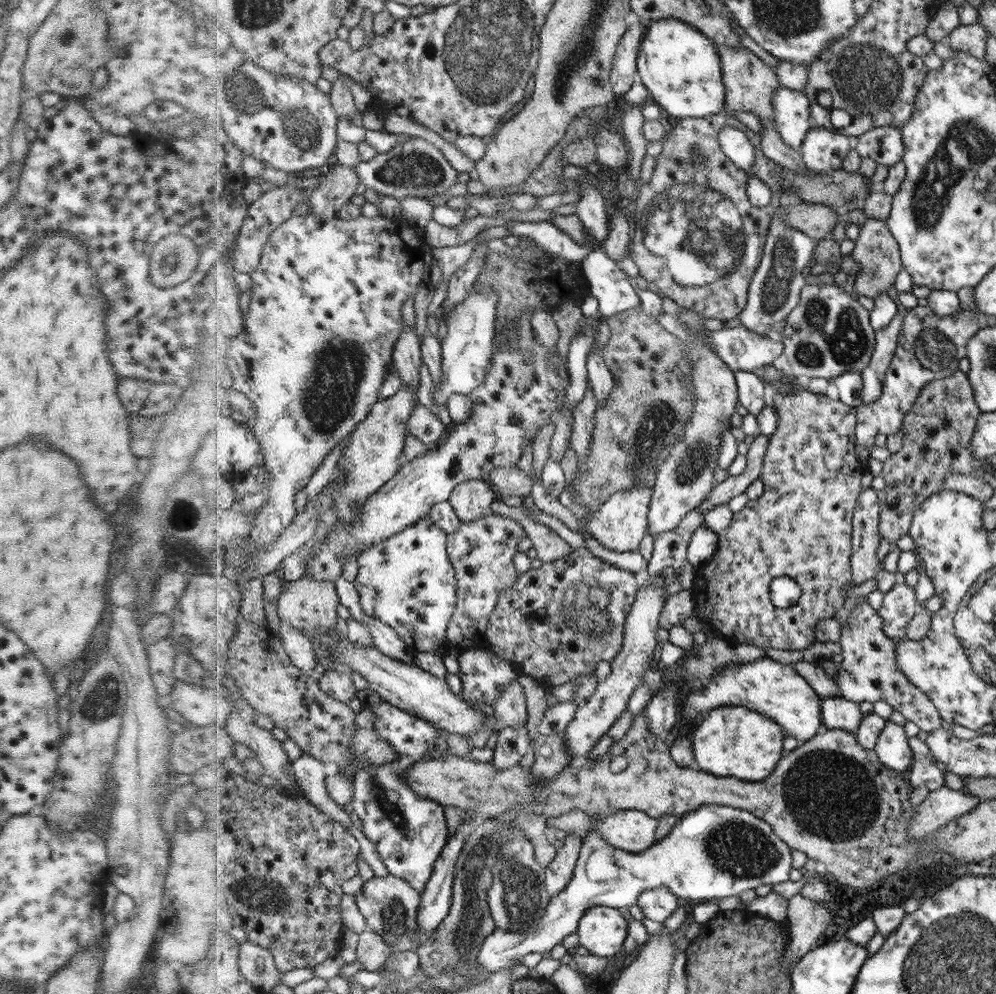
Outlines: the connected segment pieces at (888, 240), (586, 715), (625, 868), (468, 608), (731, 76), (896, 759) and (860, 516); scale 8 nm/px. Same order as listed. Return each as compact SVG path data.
M874 218L867 219L864 226L859 228L859 235L855 240L851 256L841 254L841 270L834 273L835 284L844 286L849 276L855 275L855 295L874 299L887 292L902 268L903 262L900 262L901 252L898 252L898 245L895 235L891 233L890 226L886 221Z
M669 572L655 575L653 580L647 581L641 591L637 592L636 600L626 617L624 640L620 652L609 662L612 671L606 680L599 684L591 697L584 704L578 706L574 718L565 730L565 745L569 755L576 761L582 761L589 754L591 748L604 736L609 728L620 718L627 709L629 698L640 685L640 679L647 672L651 661L656 659L659 644L656 631L659 628L659 618L662 607L668 598L666 589L671 582Z
M702 805L690 813L684 813L664 838L658 839L650 849L636 854L613 847L596 829L592 829L590 834L583 838L572 879L562 892L550 896L543 918L528 932L510 933L497 929L492 931L478 950L474 963L477 966L473 967L476 967L479 973L494 973L507 966L519 965L527 954L552 951L555 946L562 944L567 936L577 932L579 923L589 909L594 906L630 908L637 905L640 894L657 887L667 887L672 894L679 896L681 901L692 905L731 896L740 897L740 894L749 889L755 890L762 885L786 882L792 870L792 851L764 819L749 810L731 806Z
M494 514L474 522L462 522L460 531L448 536L448 552L459 582L459 605L449 626L449 640L461 650L484 645L494 606L502 594L496 592L496 580L508 576L508 566L512 568L512 558L518 552L518 542L522 538L523 526L516 519Z
M712 43L719 52L720 59L723 60L723 82L726 85L726 102L723 108L725 113L731 115L730 112L744 110L758 116L761 122L767 120L769 124L775 125L775 106L772 104L772 99L777 88L782 86L775 71L742 45L730 48L731 46L726 43Z
M890 720L885 722L873 751L883 766L898 772L906 773L914 758L904 727Z
M864 488L857 498L852 520L852 576L857 586L876 576L879 567L877 557L881 542L879 534L879 516L881 502L878 491Z

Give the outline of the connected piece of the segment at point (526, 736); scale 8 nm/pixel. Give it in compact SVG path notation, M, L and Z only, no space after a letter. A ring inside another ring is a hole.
M524 725L498 728L496 747L493 750L491 764L495 768L512 768L530 748L530 734Z

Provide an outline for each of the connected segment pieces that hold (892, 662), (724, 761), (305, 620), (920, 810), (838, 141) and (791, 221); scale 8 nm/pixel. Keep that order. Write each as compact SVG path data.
M864 597L860 607L846 613L848 617L842 623L839 640L843 658L838 664L838 675L832 678L840 690L839 696L855 703L884 700L924 732L940 728L942 718L929 695L912 685L901 668L896 666L898 639L892 639L885 633L882 619L877 615L877 610L868 604L867 597Z
M719 706L711 710L693 730L692 750L695 767L708 774L758 782L775 772L782 758L785 730L763 714L745 706Z
M304 576L287 583L278 601L278 613L283 623L288 622L314 640L321 630L336 628L336 624L340 622L340 603L342 604L336 582Z
M945 786L929 791L927 797L915 808L915 815L909 822L909 841L919 841L946 825L948 821L952 821L956 817L962 816L962 814L970 813L978 802L979 797L976 795L965 794L962 791Z
M812 127L799 149L805 165L816 174L840 169L850 153L848 137L826 127Z
M803 204L785 212L785 223L816 241L829 239L837 225L836 209L824 204Z

